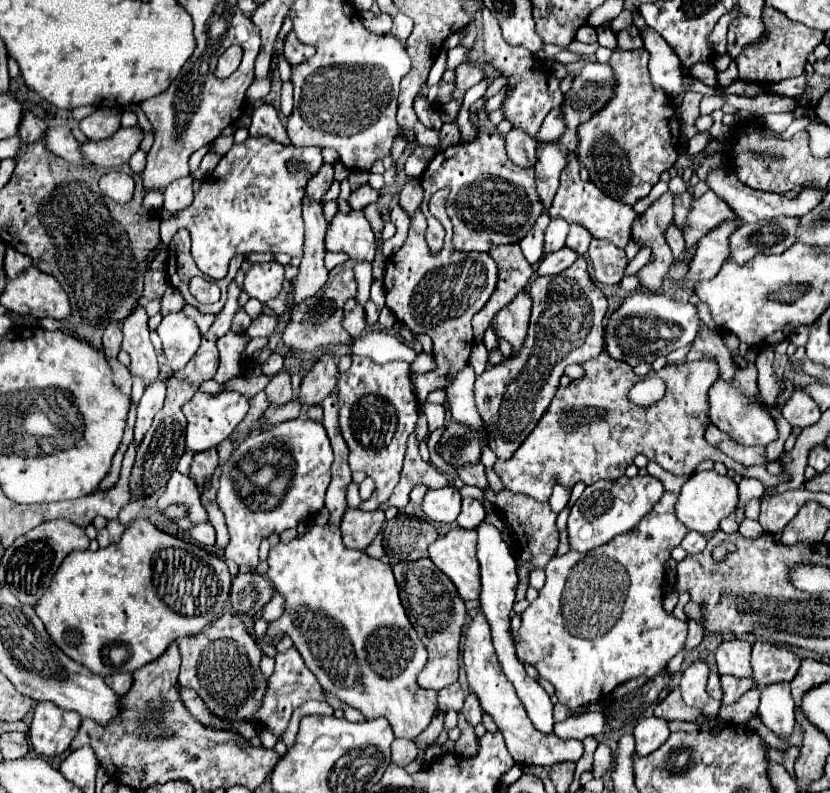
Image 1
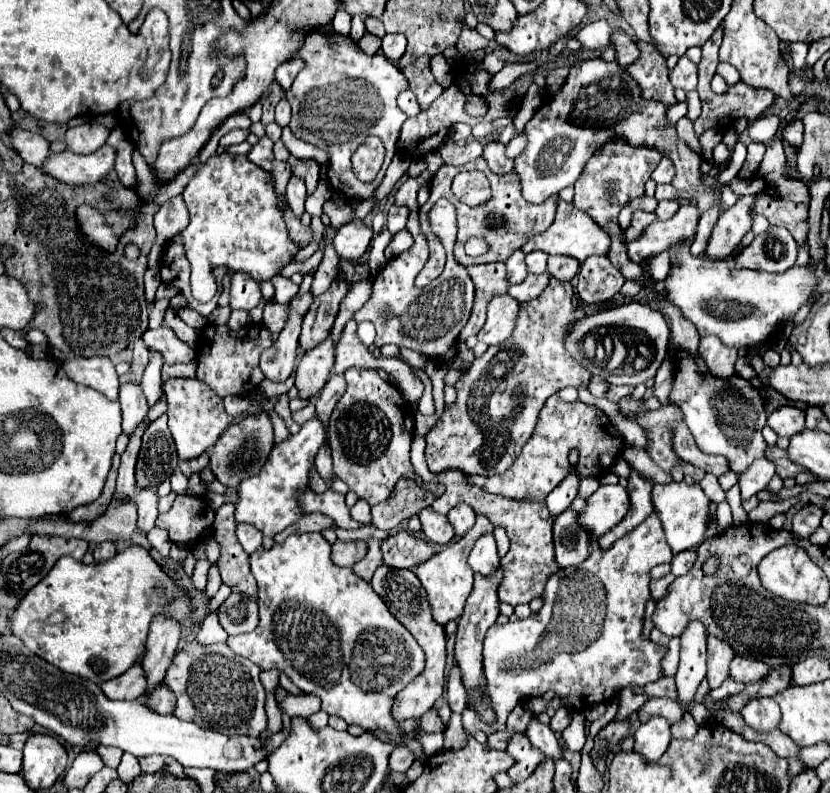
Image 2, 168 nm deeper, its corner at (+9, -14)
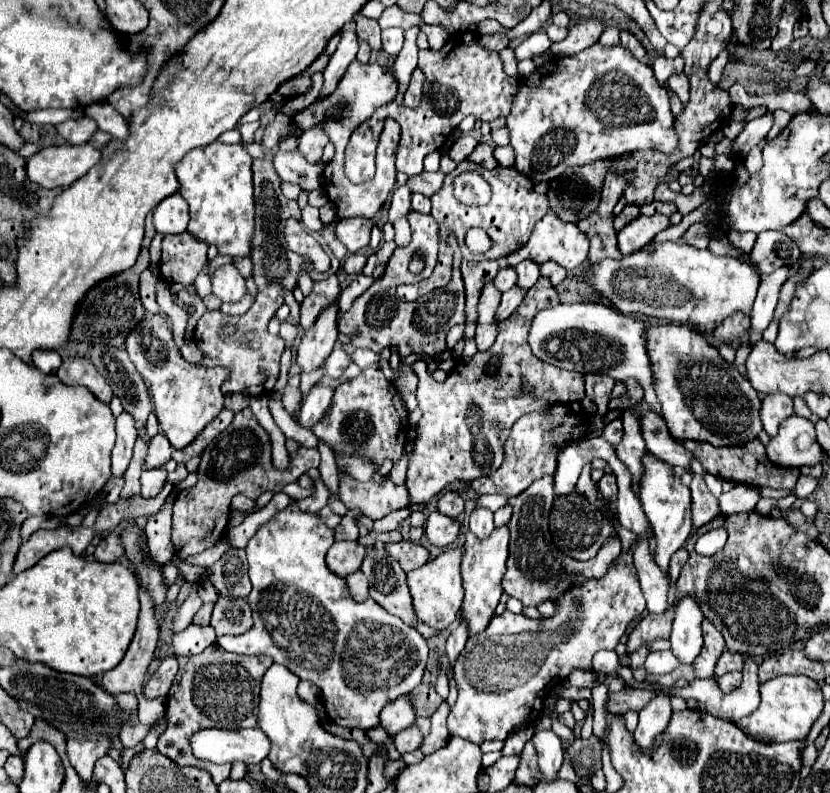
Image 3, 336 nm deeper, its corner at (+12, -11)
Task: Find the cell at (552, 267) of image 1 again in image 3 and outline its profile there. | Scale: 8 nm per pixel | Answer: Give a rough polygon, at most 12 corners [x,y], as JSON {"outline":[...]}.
{"outline":[[505,292],[497,308],[497,322],[507,320],[521,304],[525,292]]}

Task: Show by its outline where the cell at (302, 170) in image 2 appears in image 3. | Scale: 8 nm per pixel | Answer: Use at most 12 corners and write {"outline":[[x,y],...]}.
{"outline":[[321,128],[299,136],[299,150],[311,164],[321,158],[329,138]]}

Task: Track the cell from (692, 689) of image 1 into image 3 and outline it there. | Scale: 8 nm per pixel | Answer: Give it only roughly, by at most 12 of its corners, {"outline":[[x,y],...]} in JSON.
{"outline":[[695,598],[675,606],[671,652],[693,664],[703,648],[703,612]]}

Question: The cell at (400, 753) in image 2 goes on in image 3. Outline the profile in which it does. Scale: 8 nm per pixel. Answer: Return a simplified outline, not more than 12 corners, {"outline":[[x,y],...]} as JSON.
{"outline":[[417,724],[395,736],[399,754],[417,750],[423,734]]}

